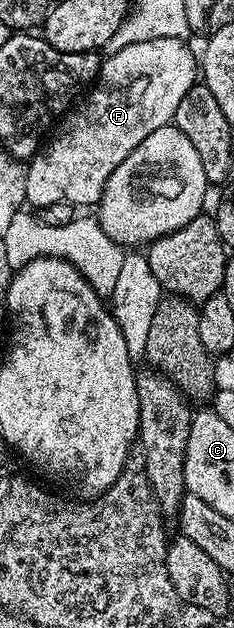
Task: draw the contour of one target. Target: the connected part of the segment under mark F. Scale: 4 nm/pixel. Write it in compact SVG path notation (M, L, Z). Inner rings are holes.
M156 38L132 43L107 56L89 86L86 105L71 108L57 122L54 138L52 133L29 158L25 166L26 205L35 205L38 211L61 201L75 207L97 206L112 171L116 171L152 131L173 122L180 99L194 86L199 73L196 53L178 39Z

